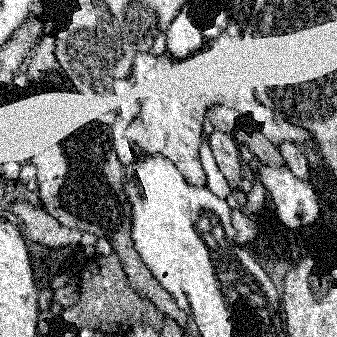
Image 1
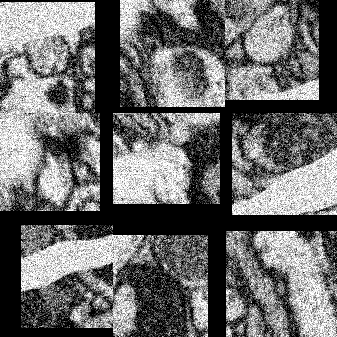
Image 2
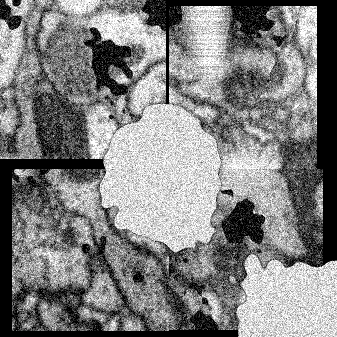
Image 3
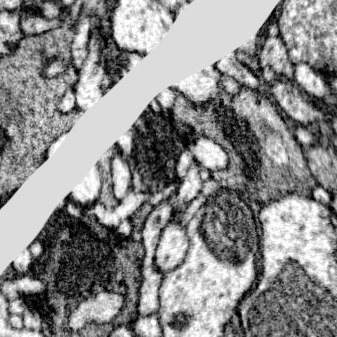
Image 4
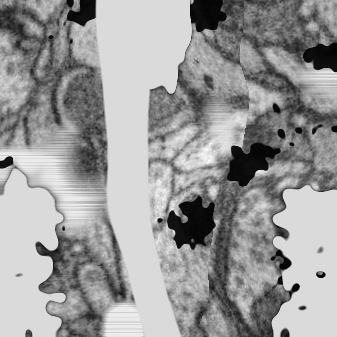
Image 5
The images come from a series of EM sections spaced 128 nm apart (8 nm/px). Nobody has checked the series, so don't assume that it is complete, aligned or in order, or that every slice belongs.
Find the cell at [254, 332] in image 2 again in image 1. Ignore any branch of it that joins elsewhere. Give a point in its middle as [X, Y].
[172, 336]

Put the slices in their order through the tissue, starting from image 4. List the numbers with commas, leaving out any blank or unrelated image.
4, 5, 3, 2, 1

